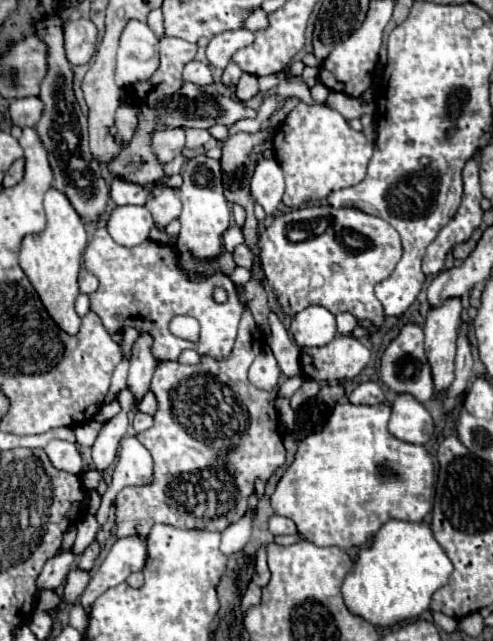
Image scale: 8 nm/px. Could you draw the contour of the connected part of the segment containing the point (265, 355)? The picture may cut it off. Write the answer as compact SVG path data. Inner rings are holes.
M265 347L257 359L253 361L251 369L249 369L249 381L263 391L275 391L277 383L279 383L281 371L277 367L277 361L273 357L273 353L269 351L269 347Z

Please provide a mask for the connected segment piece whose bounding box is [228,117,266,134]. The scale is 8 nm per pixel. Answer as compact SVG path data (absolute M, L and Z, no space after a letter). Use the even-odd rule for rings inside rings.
M257 117L255 119L244 119L236 122L232 127L228 128L229 133L234 134L244 131L249 133L257 132L261 129L261 125L266 121L259 121Z

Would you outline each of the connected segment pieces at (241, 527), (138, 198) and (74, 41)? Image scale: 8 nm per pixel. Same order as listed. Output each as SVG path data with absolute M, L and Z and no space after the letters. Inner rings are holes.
M245 515L221 533L221 553L225 553L229 557L229 555L241 551L245 547L245 543L249 541L249 535L251 535L251 517Z
M115 179L113 185L111 185L111 199L113 199L113 203L117 207L123 207L123 205L143 205L145 199L147 199L147 193L139 185Z
M87 19L65 23L65 51L71 65L85 65L97 51L97 29Z

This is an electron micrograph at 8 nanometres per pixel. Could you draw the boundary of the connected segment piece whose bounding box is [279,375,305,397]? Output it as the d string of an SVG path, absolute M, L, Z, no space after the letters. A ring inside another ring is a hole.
M301 375L301 377L287 379L287 381L279 387L279 393L281 393L281 395L285 395L285 397L291 397L291 395L293 395L293 393L303 385L303 383L305 383L305 377L303 377L303 375Z

